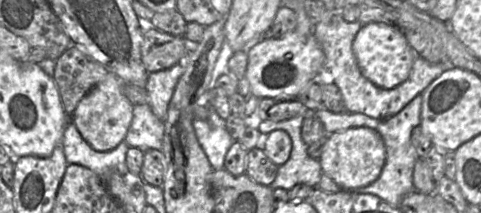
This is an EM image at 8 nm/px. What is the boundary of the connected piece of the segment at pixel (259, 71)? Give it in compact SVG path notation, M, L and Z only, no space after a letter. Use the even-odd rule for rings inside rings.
M296 30L287 32L283 38L270 38L248 50L245 73L250 92L257 98L274 98L278 95L297 96L315 82L315 76L325 69L325 55L314 34L304 35Z

